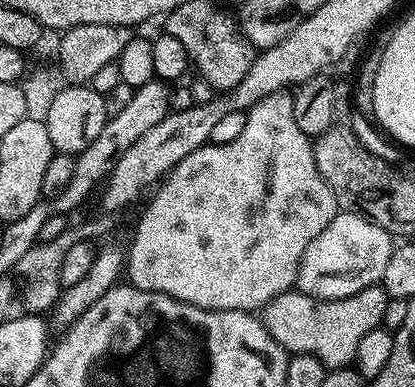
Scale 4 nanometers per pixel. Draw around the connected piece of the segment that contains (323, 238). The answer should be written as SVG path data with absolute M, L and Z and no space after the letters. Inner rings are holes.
M339 212L308 244L302 261L298 264L297 289L314 298L347 298L369 286L377 286L388 268L388 256L395 243L384 228L372 224L355 214Z

